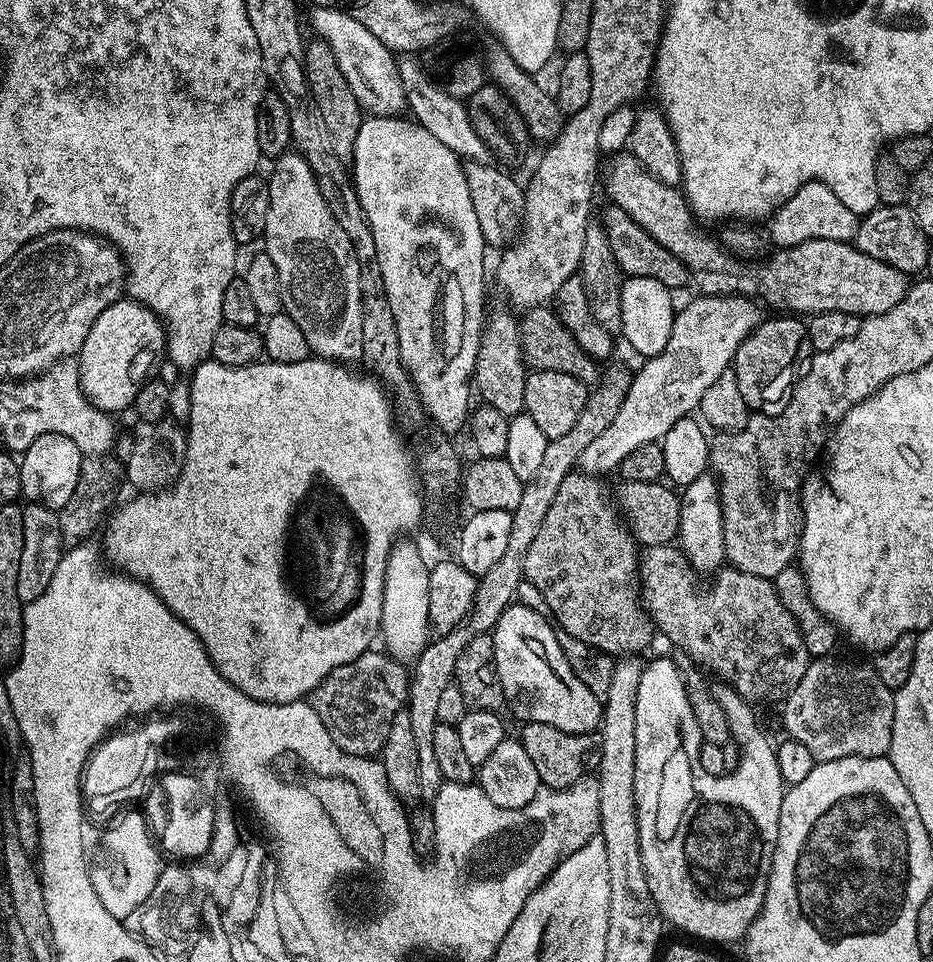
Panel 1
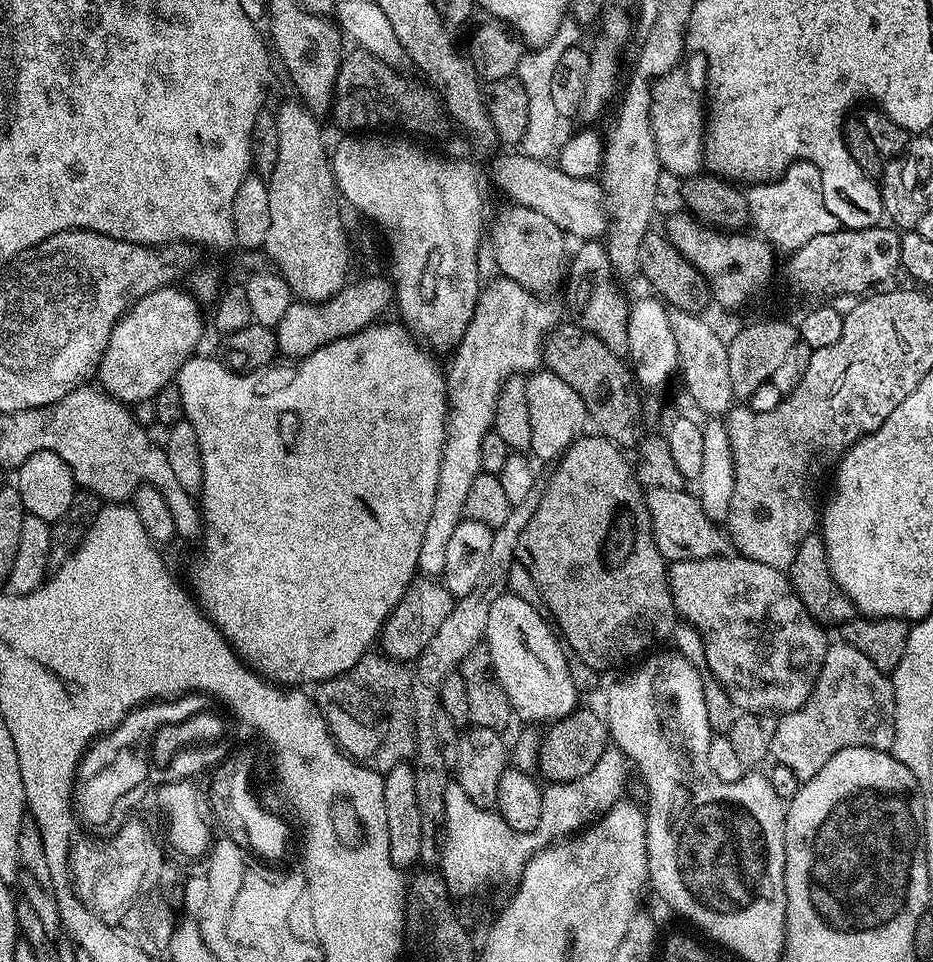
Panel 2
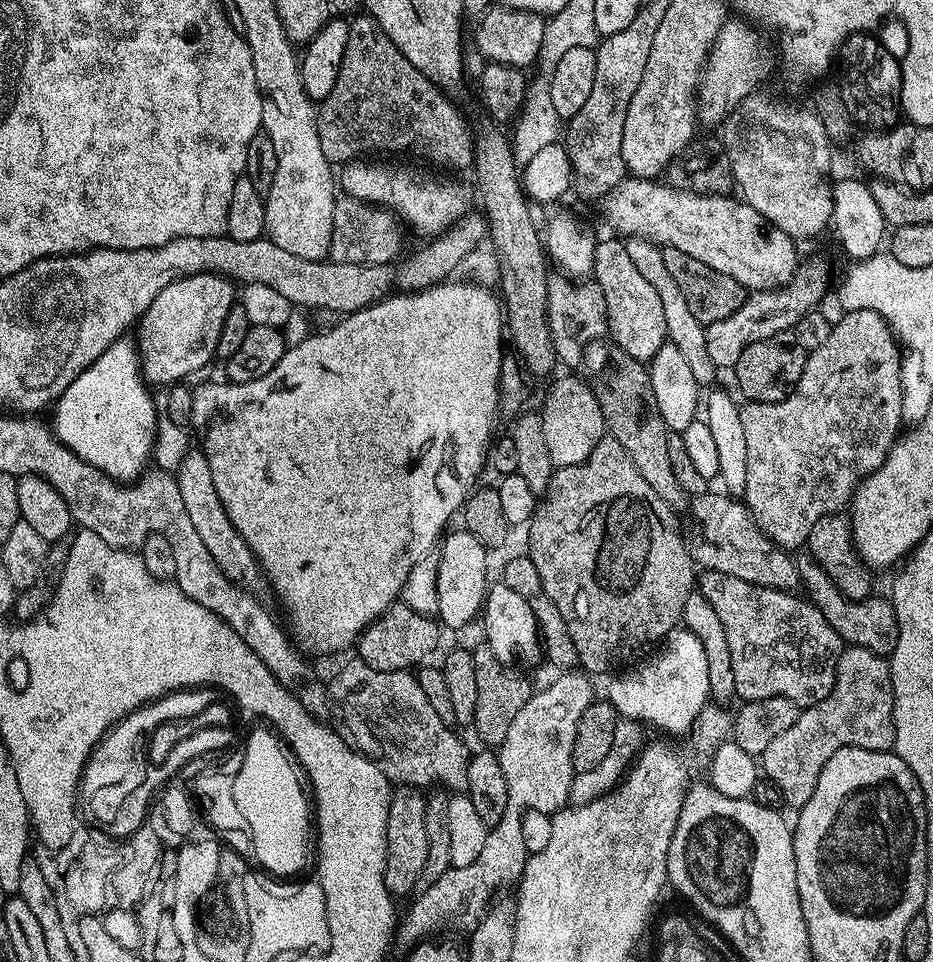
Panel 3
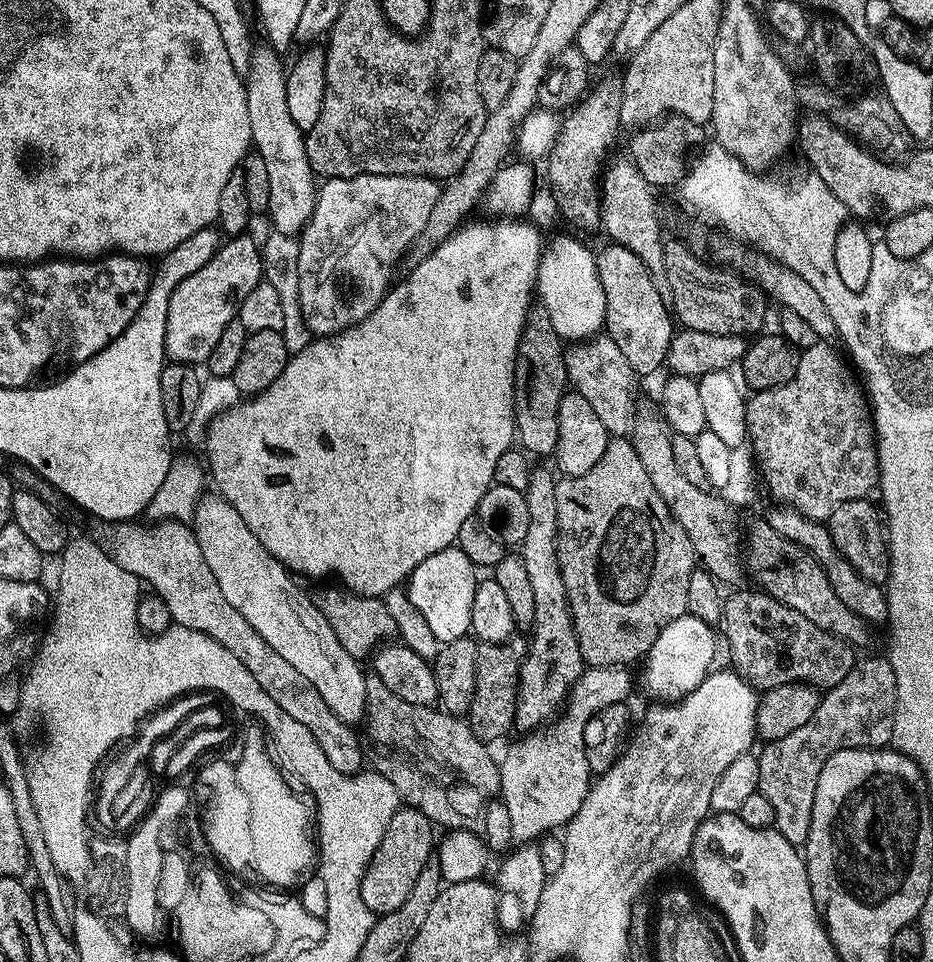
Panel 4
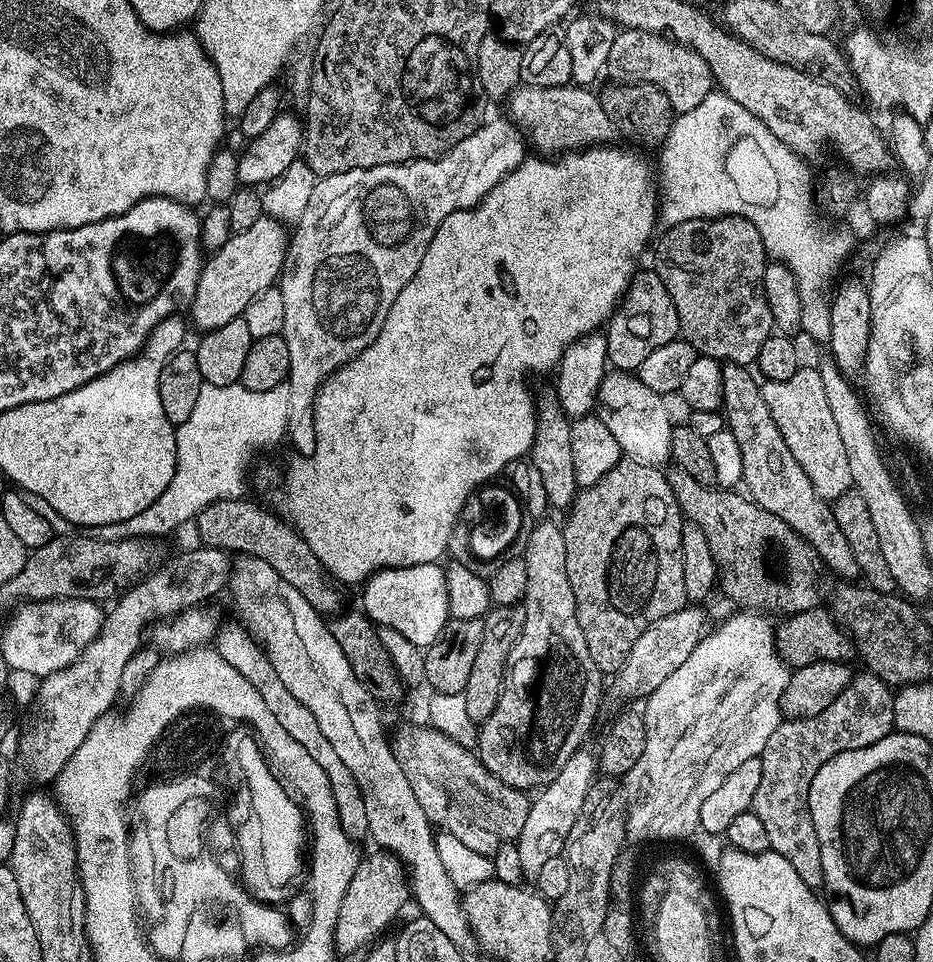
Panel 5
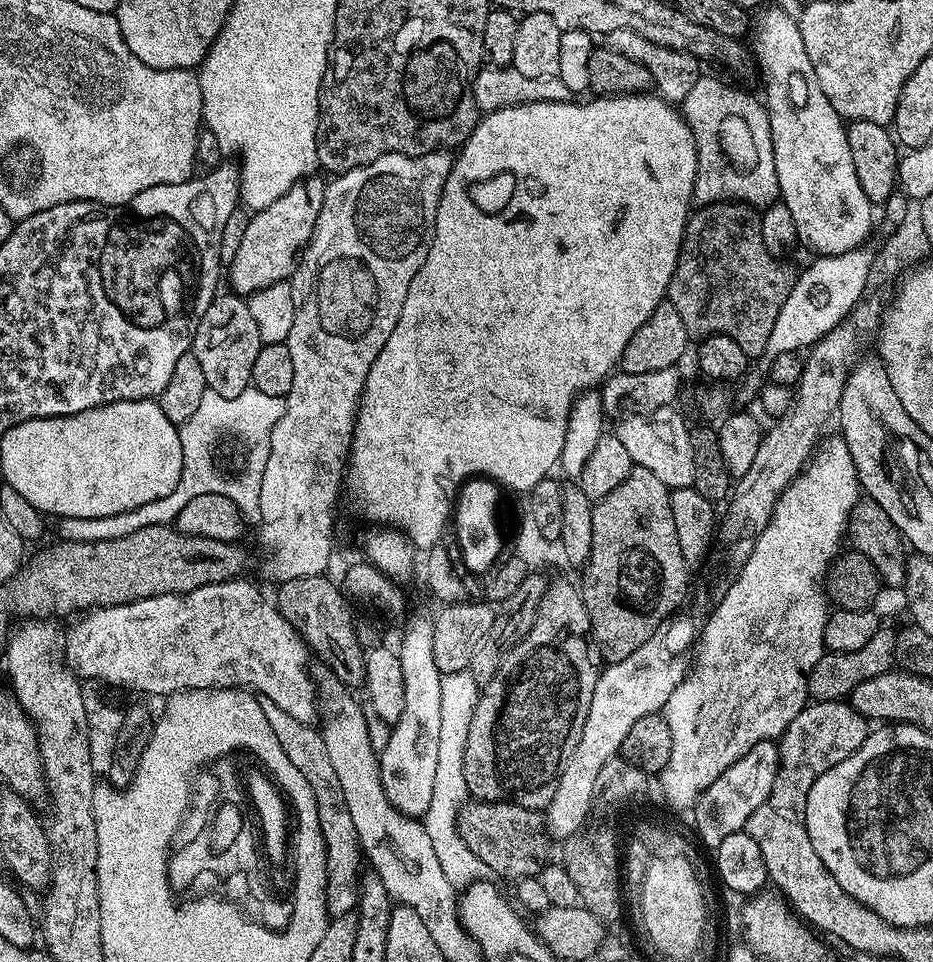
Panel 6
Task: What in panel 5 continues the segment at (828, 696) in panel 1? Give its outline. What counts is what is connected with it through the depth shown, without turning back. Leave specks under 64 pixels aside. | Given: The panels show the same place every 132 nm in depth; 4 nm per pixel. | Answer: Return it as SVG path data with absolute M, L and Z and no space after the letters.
M864 670L861 673L861 676L860 673L853 675L846 690L842 690L842 694L838 694L838 698L834 698L834 702L830 702L830 706L826 706L822 714L799 722L781 722L774 734L770 734L770 742L766 742L759 755L762 762L762 782L758 782L758 794L754 794L751 811L762 818L762 826L766 826L766 838L770 838L771 851L782 854L782 858L786 858L786 862L790 862L790 866L798 870L798 878L802 878L802 882L806 882L806 886L814 890L824 888L822 854L818 850L818 834L814 834L814 822L808 805L810 782L814 782L814 774L818 774L818 770L822 770L822 766L830 762L830 758L846 750L874 746L874 742L886 738L894 731L893 689L871 672Z

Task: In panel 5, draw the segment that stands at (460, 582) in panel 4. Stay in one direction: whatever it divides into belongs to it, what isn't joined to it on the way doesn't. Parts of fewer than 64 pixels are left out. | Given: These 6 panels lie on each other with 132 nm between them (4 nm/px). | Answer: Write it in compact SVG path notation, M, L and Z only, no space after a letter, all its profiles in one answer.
M439 563L419 564L409 568L384 568L369 576L362 585L364 605L362 611L380 628L398 630L406 634L414 646L427 650L438 639L440 631L448 625L448 595L446 574Z

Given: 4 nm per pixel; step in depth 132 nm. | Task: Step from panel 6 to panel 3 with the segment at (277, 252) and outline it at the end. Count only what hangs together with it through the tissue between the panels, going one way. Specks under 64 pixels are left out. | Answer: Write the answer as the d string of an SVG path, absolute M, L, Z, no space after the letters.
M199 272L168 283L142 317L144 329L138 348L142 353L143 375L149 381L157 380L157 385L171 386L187 381L187 376L206 367L216 356L222 326L237 300L237 285L219 272Z

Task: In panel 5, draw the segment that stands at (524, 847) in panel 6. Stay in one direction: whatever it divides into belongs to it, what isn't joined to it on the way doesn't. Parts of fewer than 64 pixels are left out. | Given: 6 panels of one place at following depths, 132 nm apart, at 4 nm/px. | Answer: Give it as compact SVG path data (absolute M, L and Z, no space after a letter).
M404 724L390 736L392 753L398 758L398 766L402 766L402 774L406 774L410 787L414 789L414 798L418 798L418 806L426 810L426 818L441 833L458 838L470 850L478 850L478 854L492 857L503 844L512 844L519 840L522 826L526 826L529 797L519 788L506 786L480 761L479 755L471 747L454 742L446 734L434 727L420 724Z

